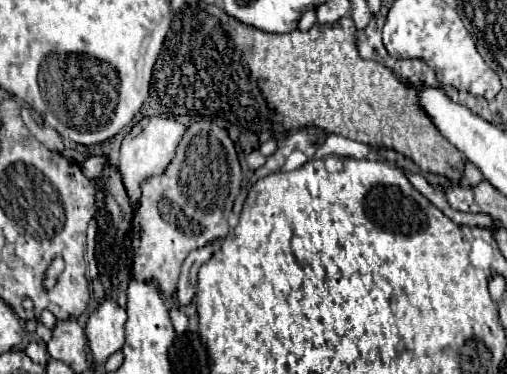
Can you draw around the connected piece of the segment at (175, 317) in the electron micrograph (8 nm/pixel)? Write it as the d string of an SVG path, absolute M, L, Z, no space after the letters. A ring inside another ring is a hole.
M171 309L171 321L173 321L173 327L175 327L175 331L179 335L185 333L185 331L189 331L189 319L187 319L187 315L183 311Z

